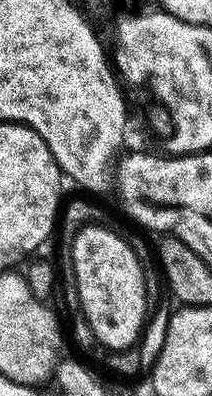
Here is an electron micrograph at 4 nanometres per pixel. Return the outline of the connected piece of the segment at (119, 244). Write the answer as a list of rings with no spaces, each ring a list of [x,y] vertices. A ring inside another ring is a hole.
[[[100,224],[83,227],[71,239],[70,246],[73,247],[68,247],[67,253],[73,258],[75,264],[75,280],[81,301],[80,313],[90,325],[96,341],[101,346],[105,345],[105,350],[109,352],[136,347],[137,337],[145,326],[145,309],[149,306],[148,300],[145,299],[145,270],[141,267],[140,256],[133,251],[132,244],[123,235],[116,234],[115,231],[108,230]]]

